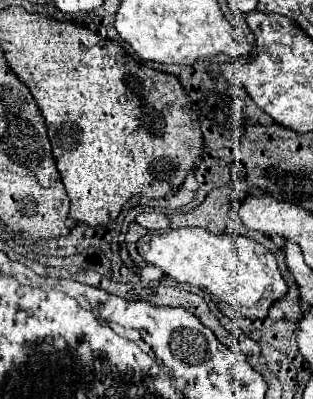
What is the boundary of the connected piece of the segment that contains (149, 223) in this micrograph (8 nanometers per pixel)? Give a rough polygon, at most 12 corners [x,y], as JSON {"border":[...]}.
{"border":[[142,212],[136,224],[148,230],[168,228],[168,218],[156,212]]}

